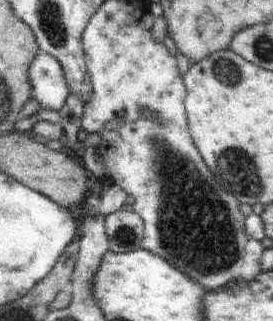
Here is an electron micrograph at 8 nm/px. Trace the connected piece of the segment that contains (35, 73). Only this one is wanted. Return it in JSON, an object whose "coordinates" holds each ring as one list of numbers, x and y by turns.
{"coordinates":[[40,51,30,62,28,75,31,83,32,98,36,99,38,105,40,105,39,110,54,109,54,111,59,111,69,94,69,87,60,62,49,53]]}

